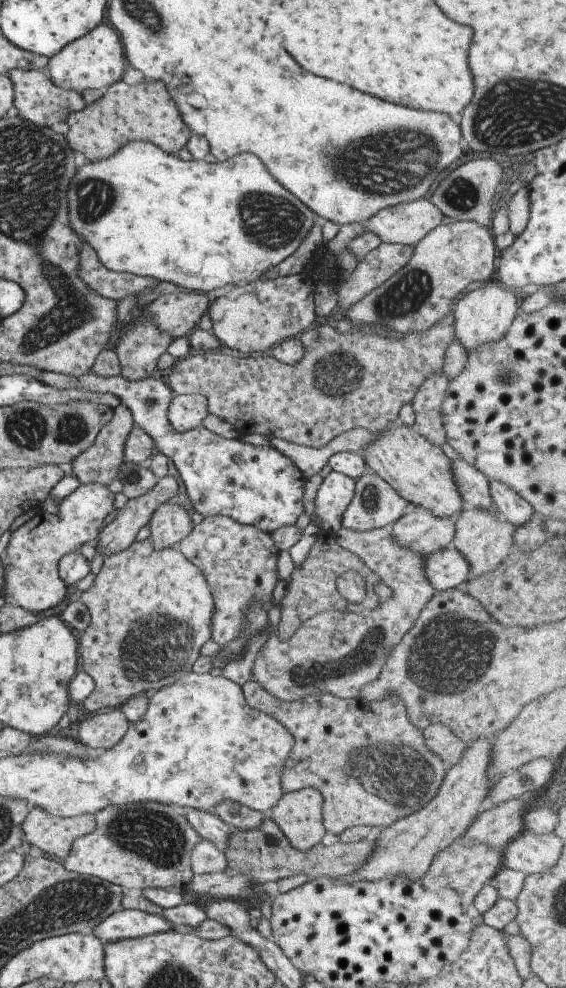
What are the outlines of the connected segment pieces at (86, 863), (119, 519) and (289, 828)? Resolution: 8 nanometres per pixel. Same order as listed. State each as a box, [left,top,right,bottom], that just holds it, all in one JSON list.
[[63,801,201,890],[96,475,179,557],[268,788,325,851]]

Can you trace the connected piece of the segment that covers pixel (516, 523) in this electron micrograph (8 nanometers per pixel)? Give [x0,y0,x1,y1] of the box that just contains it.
[488,481,534,529]

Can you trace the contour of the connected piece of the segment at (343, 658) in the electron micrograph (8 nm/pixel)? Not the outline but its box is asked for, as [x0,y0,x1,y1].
[252,526,435,701]

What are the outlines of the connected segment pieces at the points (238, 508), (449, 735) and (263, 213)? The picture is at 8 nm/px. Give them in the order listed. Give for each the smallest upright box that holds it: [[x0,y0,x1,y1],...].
[[36,371,304,533],[422,722,467,767],[66,142,315,293]]

